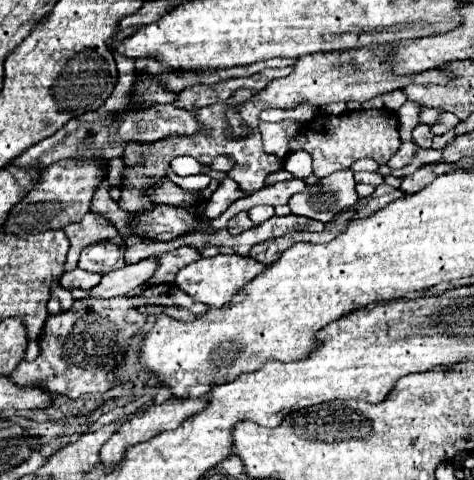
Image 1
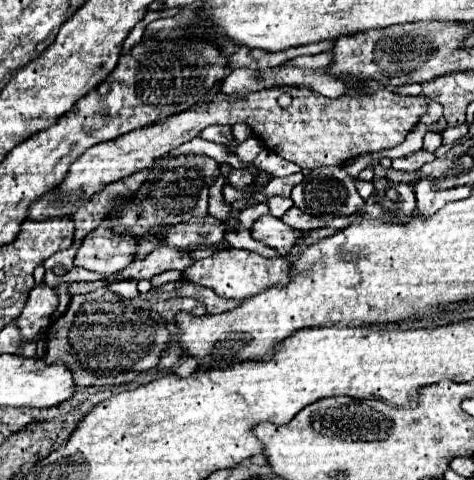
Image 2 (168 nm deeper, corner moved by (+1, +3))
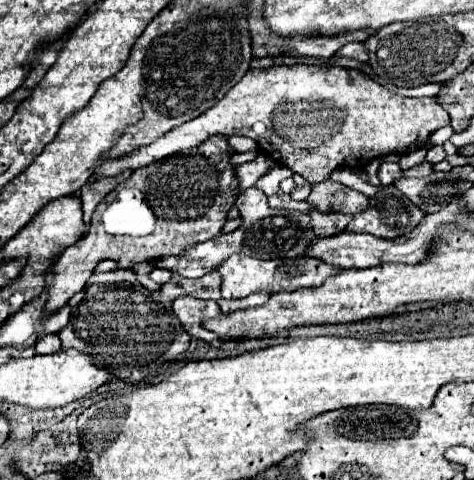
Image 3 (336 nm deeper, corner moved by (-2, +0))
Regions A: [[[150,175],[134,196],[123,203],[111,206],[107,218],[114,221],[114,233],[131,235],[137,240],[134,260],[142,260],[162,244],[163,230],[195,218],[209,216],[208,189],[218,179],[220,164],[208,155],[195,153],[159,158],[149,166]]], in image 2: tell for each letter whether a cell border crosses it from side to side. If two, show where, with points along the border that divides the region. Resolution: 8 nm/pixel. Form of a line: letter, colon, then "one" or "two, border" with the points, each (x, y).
A: one

